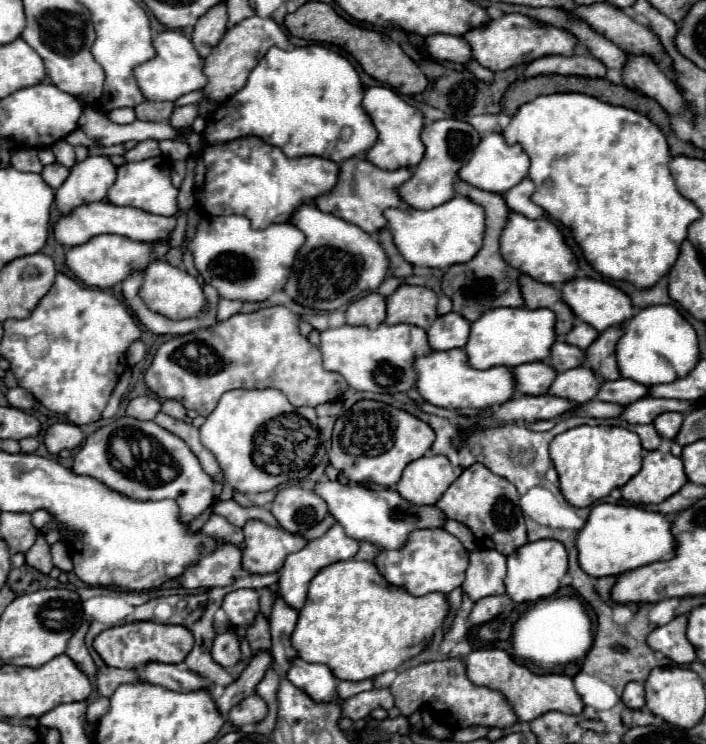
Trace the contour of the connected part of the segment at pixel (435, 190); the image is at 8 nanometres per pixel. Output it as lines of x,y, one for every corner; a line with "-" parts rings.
454,118
436,120
432,124
426,124
420,136
426,146
426,154
424,154
422,162
414,168
412,178
406,180
398,188
398,196
412,208
430,210
430,208
436,208
436,206
448,202
454,196
452,184
458,178
458,170
470,160
472,150
476,148
480,136
470,124
466,124
462,120
454,120

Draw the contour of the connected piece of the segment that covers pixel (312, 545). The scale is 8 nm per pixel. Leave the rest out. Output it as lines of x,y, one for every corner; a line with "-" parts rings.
336,522
324,536
320,536
316,540
310,540
302,550
298,550
298,552
294,552
294,554
290,554
286,558
286,562
282,566
282,572
280,572
280,580
278,580
280,596
286,600
286,604
290,604
292,608
300,610
304,606
304,600
306,600
308,584
316,576
316,572
322,570
328,564
334,564
334,562
340,562
340,560
350,560
352,556
356,556
358,548
360,548
358,540
346,536
342,526

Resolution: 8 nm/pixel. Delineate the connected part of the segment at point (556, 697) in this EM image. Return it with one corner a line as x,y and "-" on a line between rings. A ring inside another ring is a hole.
498,648
474,650
466,658
466,674
468,674
468,680
472,684
486,686
490,690
500,692
506,698
506,702
512,706
512,710
516,712
520,722
532,722
534,718
538,718
550,710
558,710
564,714
580,714
584,710
584,702
582,702
580,694
576,692
570,676
532,674
526,666
516,664
504,650
498,650

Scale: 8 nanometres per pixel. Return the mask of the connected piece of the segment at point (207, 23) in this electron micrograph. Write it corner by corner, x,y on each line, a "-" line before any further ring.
218,4
216,8
210,8
194,26
192,44
198,50
200,58
206,58
208,52
220,42
222,34
226,32
226,4

